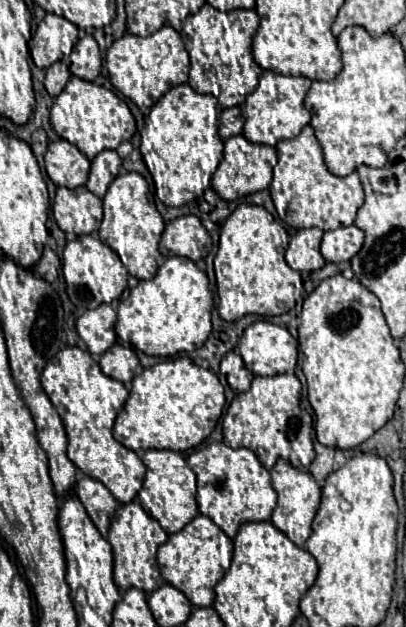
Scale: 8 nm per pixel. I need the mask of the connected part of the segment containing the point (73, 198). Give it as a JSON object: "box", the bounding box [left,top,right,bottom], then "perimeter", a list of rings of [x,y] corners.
{"box":[52,187,102,235],"perimeter":[[[60,187],[56,191],[52,213],[64,233],[90,235],[100,227],[102,199],[90,193],[86,187],[78,187],[74,191]]]}

